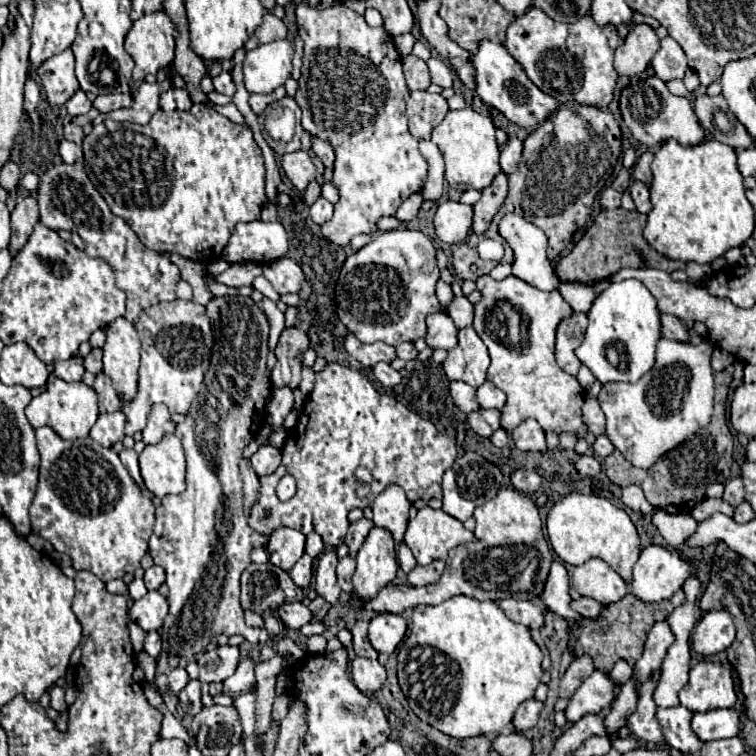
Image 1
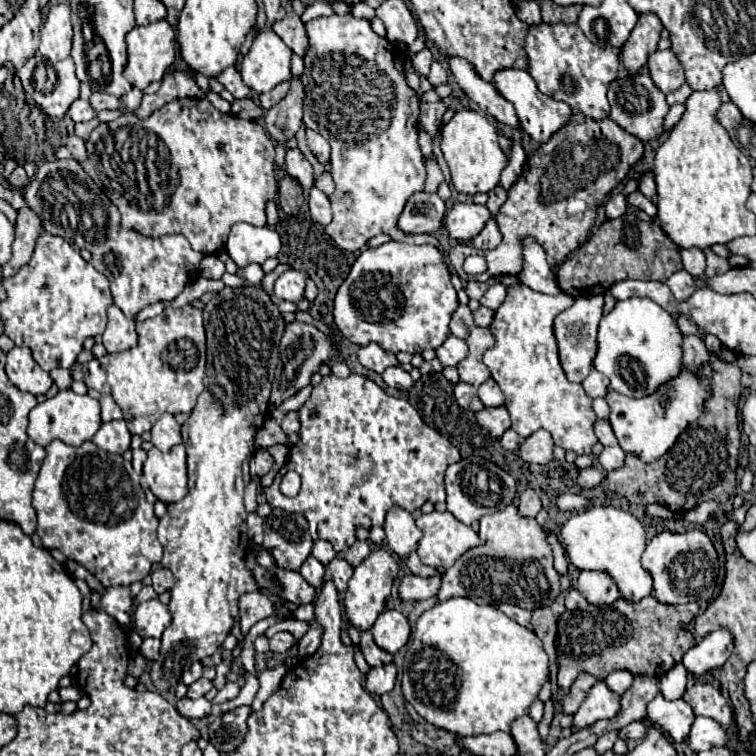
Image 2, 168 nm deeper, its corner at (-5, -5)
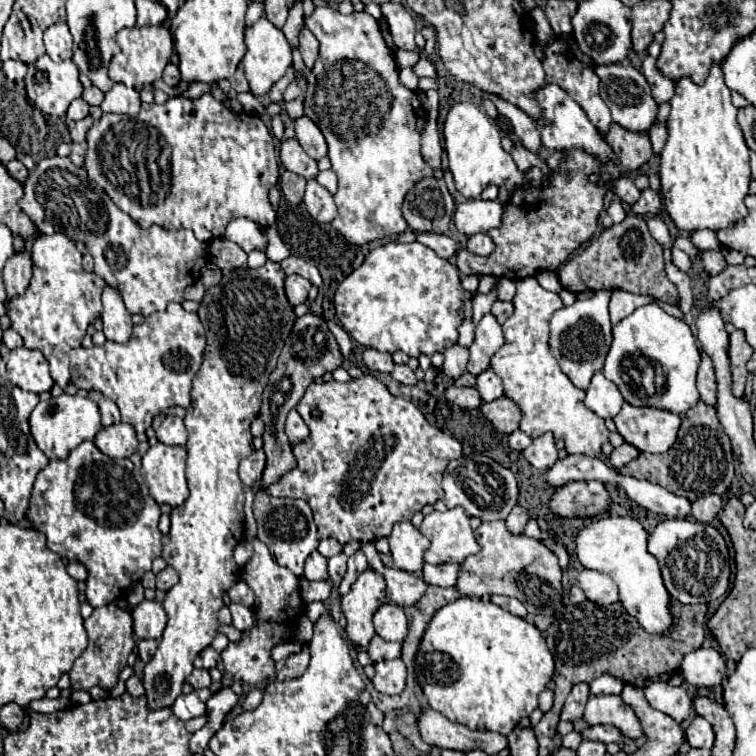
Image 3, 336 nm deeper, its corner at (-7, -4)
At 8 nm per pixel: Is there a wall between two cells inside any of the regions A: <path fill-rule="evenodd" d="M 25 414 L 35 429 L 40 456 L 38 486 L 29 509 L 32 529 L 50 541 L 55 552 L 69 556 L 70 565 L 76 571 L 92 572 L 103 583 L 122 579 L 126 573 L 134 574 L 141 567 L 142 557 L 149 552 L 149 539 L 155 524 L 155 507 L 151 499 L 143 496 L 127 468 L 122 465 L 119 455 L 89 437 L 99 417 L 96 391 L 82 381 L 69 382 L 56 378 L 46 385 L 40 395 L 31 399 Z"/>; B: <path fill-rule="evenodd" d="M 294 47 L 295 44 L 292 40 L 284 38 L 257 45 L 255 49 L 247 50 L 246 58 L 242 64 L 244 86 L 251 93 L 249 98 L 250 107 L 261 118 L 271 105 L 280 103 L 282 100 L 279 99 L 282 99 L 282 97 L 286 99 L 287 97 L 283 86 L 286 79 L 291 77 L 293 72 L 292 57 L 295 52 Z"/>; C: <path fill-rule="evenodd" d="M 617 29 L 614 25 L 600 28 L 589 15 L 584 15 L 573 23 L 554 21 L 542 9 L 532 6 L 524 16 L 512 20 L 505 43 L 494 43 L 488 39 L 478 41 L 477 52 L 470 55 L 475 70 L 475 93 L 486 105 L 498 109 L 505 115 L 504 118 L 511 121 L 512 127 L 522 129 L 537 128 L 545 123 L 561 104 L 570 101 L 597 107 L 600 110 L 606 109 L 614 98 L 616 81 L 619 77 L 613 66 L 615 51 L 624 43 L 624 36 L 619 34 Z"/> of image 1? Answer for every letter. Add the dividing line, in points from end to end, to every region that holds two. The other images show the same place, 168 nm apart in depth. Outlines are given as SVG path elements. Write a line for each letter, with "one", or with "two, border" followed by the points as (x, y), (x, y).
A: two, border (35, 429), (47, 425), (59, 436), (70, 440), (88, 436)
B: two, border (282, 86), (278, 86), (267, 93), (253, 92), (251, 94)
C: two, border (503, 44), (506, 50), (519, 63), (526, 75), (544, 92), (550, 94), (559, 105)

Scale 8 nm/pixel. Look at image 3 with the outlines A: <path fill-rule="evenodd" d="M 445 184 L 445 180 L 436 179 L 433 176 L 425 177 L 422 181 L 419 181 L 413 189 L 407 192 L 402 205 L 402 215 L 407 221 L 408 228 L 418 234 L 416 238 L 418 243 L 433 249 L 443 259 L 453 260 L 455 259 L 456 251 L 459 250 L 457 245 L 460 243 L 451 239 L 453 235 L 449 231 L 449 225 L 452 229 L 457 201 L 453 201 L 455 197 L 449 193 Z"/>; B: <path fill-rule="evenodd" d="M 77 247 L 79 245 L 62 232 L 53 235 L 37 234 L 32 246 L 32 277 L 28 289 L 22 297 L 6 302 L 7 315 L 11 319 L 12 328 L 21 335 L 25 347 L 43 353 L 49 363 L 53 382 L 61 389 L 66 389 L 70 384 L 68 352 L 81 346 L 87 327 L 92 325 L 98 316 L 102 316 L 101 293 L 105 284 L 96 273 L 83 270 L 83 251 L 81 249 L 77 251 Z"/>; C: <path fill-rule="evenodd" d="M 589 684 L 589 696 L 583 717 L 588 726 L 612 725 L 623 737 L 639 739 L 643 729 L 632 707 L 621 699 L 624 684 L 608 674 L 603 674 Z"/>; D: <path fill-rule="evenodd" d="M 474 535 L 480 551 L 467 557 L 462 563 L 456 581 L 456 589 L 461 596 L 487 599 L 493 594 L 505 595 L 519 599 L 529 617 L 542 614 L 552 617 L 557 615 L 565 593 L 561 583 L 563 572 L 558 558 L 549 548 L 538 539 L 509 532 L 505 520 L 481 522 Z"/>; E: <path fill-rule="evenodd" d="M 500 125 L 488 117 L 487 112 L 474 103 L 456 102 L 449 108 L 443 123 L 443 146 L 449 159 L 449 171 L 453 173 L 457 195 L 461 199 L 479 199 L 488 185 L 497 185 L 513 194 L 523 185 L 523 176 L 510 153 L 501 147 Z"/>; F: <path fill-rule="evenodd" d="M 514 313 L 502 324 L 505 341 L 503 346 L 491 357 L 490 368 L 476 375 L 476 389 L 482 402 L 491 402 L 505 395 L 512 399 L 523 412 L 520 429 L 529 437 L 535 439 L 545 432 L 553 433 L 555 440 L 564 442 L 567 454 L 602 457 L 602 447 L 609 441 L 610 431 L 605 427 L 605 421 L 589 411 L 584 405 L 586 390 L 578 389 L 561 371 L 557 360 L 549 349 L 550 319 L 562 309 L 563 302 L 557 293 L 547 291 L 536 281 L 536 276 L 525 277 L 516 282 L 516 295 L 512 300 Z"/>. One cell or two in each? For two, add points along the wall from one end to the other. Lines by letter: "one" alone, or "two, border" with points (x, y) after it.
A: two, border (418, 234), (422, 231), (432, 231), (434, 233), (450, 235)
B: one
C: two, border (619, 695), (611, 693), (590, 697)
D: one
E: one
F: two, border (489, 368), (501, 379), (504, 394)

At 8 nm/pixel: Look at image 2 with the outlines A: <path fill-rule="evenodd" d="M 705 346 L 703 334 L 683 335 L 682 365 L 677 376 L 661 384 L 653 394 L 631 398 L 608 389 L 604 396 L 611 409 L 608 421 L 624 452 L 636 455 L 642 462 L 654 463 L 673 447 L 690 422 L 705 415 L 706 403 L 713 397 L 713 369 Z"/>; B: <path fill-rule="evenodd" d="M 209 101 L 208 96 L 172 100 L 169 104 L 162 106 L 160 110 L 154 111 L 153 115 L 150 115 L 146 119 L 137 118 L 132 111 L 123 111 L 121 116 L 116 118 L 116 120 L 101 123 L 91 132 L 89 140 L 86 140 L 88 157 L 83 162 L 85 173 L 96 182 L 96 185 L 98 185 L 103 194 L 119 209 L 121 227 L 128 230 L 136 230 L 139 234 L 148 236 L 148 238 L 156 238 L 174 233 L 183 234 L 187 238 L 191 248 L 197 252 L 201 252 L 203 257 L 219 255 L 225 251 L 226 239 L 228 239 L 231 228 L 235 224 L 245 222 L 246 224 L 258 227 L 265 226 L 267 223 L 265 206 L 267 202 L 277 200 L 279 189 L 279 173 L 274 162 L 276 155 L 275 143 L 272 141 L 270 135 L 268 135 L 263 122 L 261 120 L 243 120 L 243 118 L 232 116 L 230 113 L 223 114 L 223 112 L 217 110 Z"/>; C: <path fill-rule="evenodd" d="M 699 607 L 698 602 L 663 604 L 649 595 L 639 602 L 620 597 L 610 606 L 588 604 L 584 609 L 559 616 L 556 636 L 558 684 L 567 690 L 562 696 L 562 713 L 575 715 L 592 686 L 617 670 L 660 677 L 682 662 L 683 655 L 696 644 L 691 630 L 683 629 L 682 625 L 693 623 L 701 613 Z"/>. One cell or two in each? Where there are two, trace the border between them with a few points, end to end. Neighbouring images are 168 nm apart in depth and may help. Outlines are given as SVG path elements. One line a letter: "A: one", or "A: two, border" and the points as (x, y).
A: two, border (709, 361), (695, 369), (690, 369), (684, 364), (682, 365)
B: one
C: two, border (597, 681), (590, 673), (582, 671), (567, 690)

